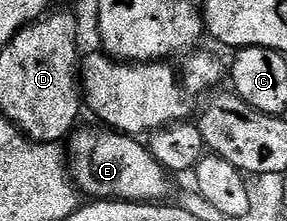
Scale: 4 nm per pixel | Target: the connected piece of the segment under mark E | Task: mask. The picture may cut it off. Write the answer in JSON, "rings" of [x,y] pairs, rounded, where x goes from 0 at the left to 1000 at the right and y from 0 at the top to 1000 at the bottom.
{"rings":[[[373,579],[265,584],[244,611],[226,688],[251,819],[293,882],[331,905],[411,896],[422,914],[561,914],[585,887],[585,774],[533,724],[523,674],[495,638]]]}

